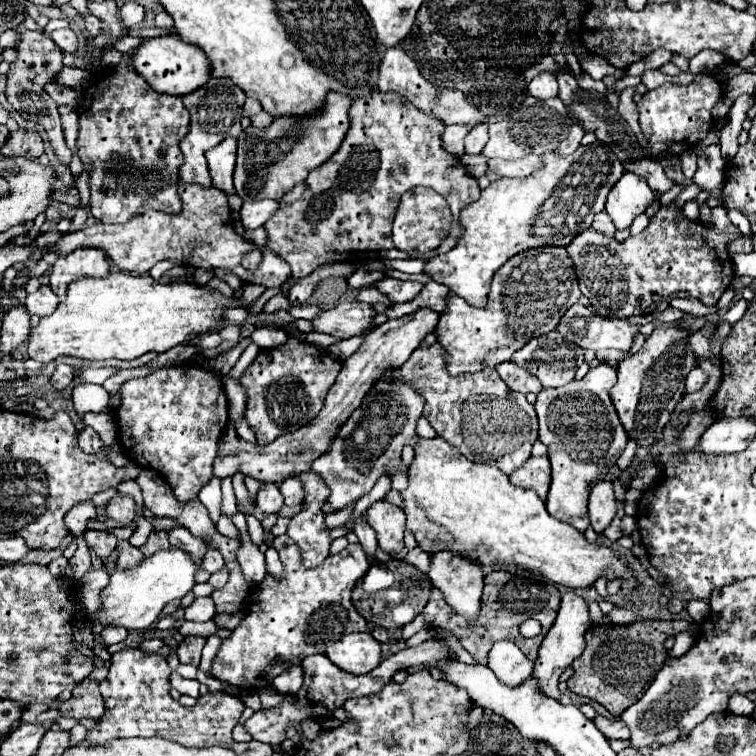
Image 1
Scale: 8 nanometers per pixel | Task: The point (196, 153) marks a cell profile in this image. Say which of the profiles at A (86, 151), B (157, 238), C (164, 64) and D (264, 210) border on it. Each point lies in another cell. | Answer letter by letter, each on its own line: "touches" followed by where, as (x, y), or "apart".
A: touches (184, 138)
B: touches (197, 184)
C: touches (197, 88)
D: apart

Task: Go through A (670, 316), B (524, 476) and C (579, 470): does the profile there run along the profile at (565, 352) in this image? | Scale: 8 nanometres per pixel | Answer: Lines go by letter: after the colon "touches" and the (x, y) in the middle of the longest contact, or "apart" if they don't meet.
A: apart
B: apart
C: touches (559, 386)

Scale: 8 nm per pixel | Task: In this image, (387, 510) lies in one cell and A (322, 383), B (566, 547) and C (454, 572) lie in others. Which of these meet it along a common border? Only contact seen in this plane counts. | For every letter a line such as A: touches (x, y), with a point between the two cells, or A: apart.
A: apart
B: touches (406, 518)
C: apart

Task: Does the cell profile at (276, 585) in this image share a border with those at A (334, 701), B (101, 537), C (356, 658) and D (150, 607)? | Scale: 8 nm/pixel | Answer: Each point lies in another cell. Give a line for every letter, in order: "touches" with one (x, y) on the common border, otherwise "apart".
A: touches (311, 654)
B: apart
C: touches (342, 636)
D: apart

